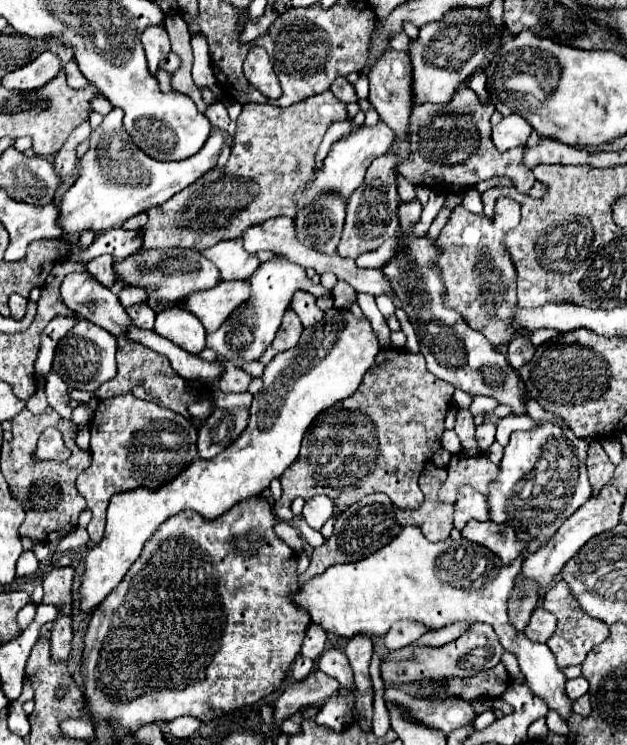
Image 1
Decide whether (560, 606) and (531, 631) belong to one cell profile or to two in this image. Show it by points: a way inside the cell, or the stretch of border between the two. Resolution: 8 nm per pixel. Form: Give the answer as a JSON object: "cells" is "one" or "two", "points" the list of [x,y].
{"cells":"two","points":[[543,606],[545,610],[548,610],[549,612],[551,612],[551,614],[554,614],[558,620],[555,633],[547,640],[547,643]]}

